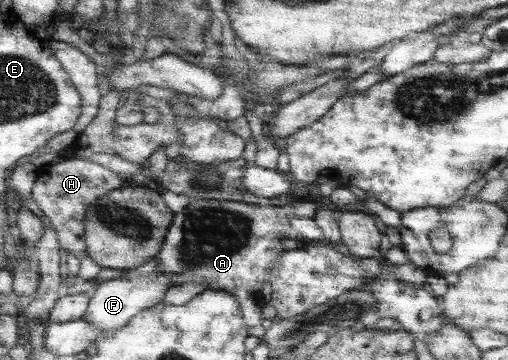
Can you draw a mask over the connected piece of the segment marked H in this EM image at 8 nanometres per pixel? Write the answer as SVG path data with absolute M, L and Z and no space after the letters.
M69 158L40 169L31 198L57 231L61 248L77 259L82 259L87 256L87 210L91 204L98 202L99 198L124 188L128 182L123 180L127 180L124 175L112 172L101 164L95 164L88 158Z

